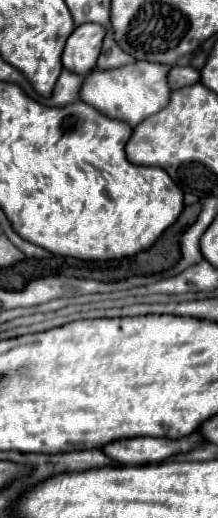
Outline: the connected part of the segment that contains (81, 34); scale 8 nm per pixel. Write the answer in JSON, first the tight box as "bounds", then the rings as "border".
{"bounds":[63,24,105,76],"border":[[[101,24],[77,26],[73,34],[67,38],[63,50],[63,66],[79,76],[91,72],[101,52],[103,36],[105,36],[105,28],[101,28]]]}

